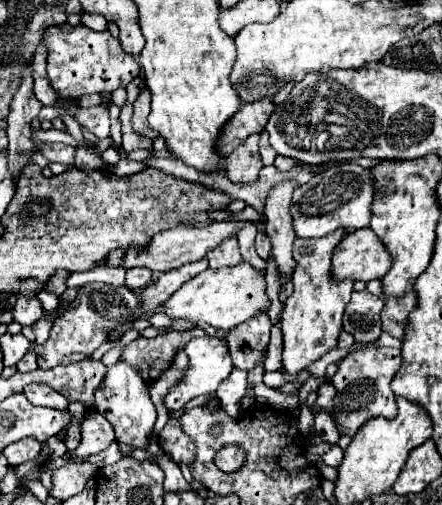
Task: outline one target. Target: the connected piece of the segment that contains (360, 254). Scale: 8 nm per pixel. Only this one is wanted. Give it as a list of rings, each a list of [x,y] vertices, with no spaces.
[[[357,228],[349,232],[333,252],[333,278],[345,280],[375,280],[391,268],[391,254],[385,244],[371,232],[371,228]]]

